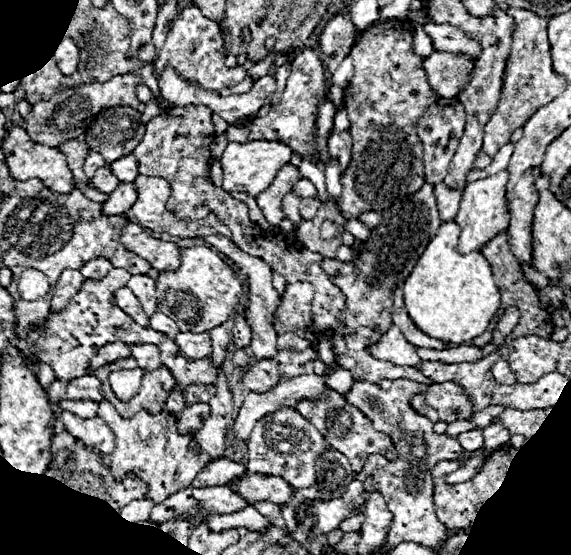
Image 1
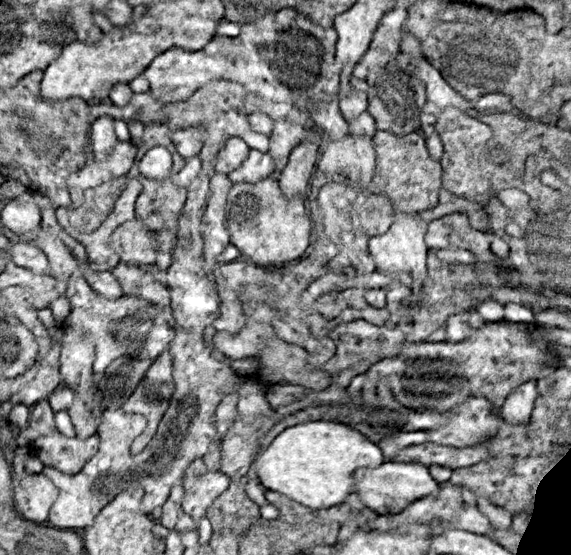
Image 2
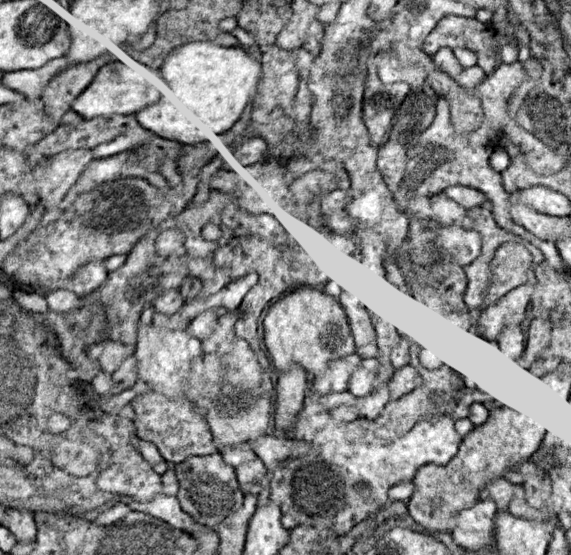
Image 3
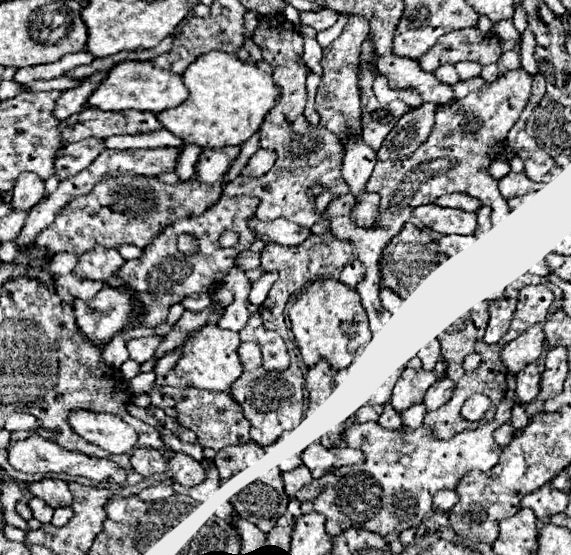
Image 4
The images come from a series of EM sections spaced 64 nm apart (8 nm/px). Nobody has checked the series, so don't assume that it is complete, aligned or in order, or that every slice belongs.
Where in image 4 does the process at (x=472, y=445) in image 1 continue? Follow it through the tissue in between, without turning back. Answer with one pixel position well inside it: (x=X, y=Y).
(x=321, y=21)

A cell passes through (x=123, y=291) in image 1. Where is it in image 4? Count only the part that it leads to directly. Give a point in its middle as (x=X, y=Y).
(x=411, y=387)

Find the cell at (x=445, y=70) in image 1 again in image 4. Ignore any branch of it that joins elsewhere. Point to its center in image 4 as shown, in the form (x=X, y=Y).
(x=29, y=192)

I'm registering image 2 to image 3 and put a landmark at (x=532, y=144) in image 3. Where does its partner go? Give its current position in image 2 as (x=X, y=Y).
(x=25, y=314)

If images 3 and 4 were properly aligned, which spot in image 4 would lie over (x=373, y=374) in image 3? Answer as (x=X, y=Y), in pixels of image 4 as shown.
(x=412, y=383)

